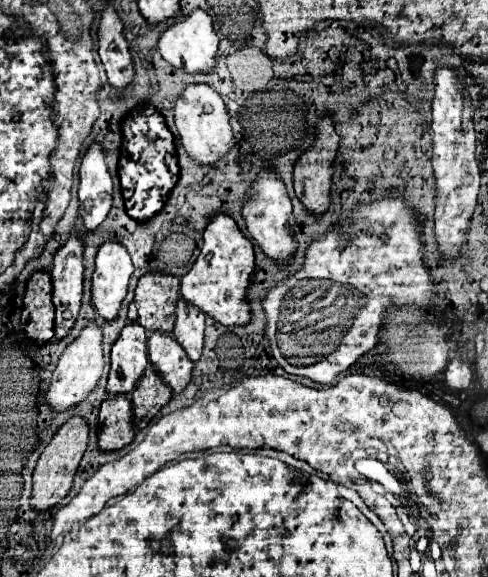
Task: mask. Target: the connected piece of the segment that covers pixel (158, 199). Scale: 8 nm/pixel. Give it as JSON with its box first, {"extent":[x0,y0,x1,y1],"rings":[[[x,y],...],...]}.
{"extent":[119,106,179,222],"rings":[[[143,106],[141,110],[133,110],[131,116],[123,122],[123,148],[121,148],[121,160],[119,160],[119,178],[123,186],[123,198],[125,198],[125,208],[131,218],[137,222],[147,222],[155,214],[161,212],[165,206],[165,200],[169,198],[171,190],[175,188],[179,180],[179,166],[177,166],[177,154],[175,154],[175,144],[173,144],[173,134],[169,132],[165,118],[153,110],[153,106]]]}

